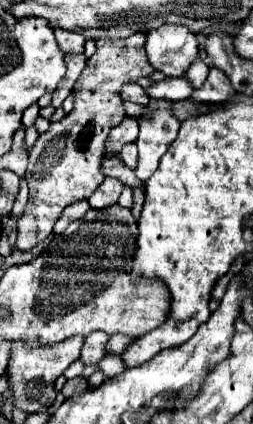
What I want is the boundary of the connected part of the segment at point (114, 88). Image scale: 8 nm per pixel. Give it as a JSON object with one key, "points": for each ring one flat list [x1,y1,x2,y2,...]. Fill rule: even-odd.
{"points":[[134,33,126,39,98,39,96,53,88,59,74,85,74,109,62,121,50,123,46,133,38,135,36,145,30,149,30,163,26,169,30,199,18,221,16,247,20,251,30,251,44,241,66,205,88,199,102,185,102,159,108,133,126,117,120,89,126,83,136,83,140,77,156,73,148,63,144,47,144,33]]}

